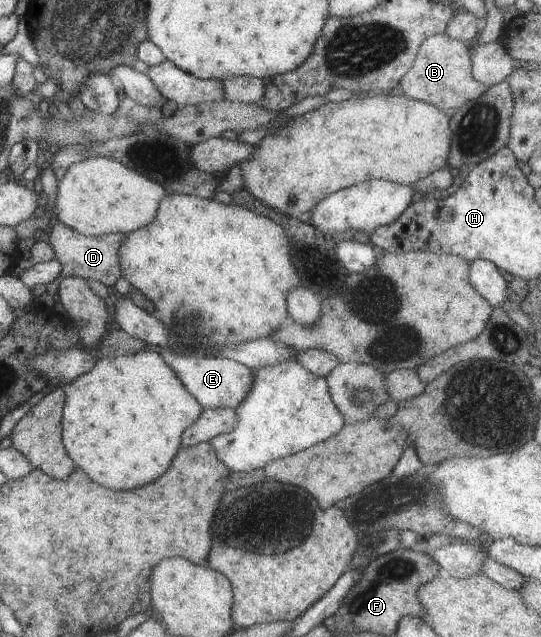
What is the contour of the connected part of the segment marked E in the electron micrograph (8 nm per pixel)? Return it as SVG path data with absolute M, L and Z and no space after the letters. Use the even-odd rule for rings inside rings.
M144 344L145 351L158 352L163 358L173 374L179 378L179 382L195 402L202 409L213 409L218 407L229 407L235 409L235 406L243 400L251 386L251 369L243 364L233 362L233 360L221 359L217 357L185 356L168 351L158 344Z

